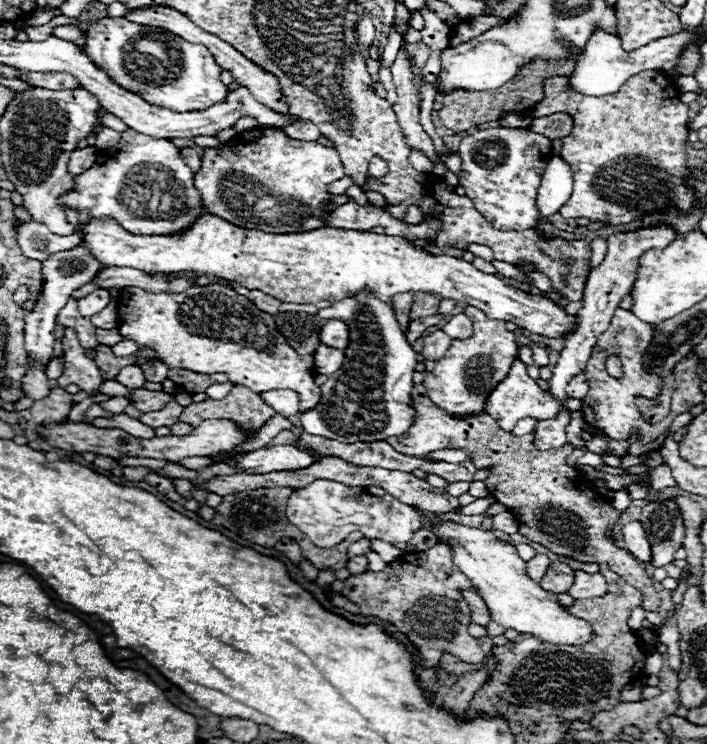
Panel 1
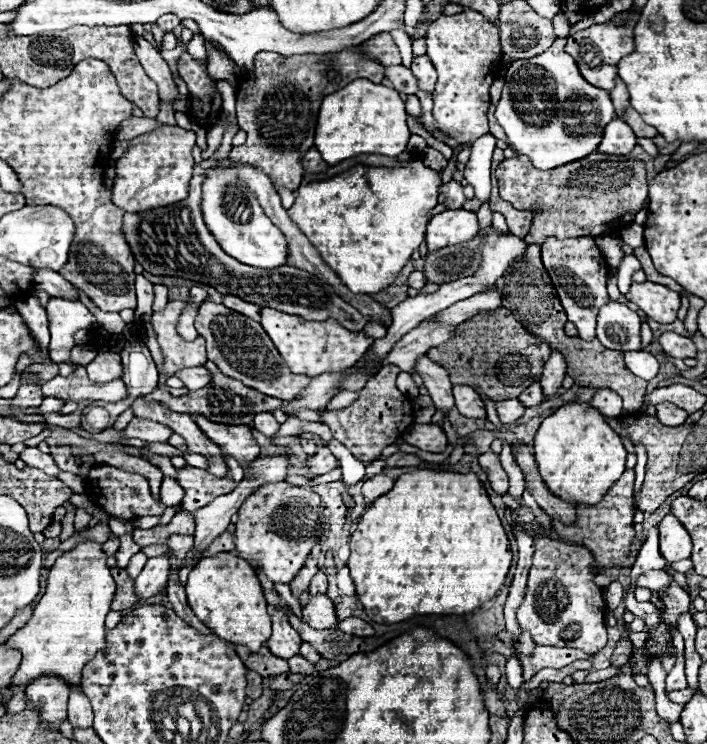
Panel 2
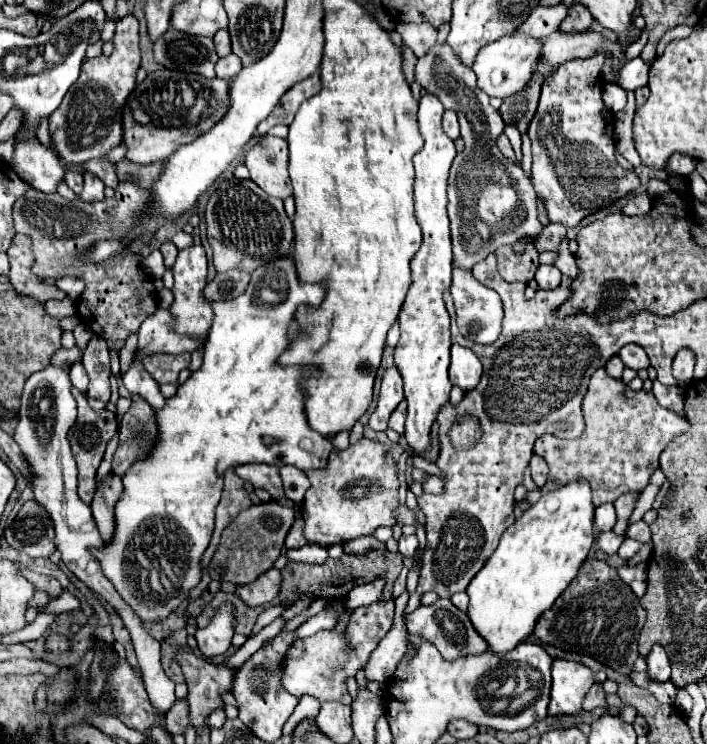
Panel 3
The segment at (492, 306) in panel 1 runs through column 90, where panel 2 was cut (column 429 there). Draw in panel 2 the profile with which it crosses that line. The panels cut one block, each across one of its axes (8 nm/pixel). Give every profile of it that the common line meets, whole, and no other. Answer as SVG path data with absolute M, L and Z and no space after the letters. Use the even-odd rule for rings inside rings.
M446 210L430 218L426 230L428 252L440 250L444 246L460 244L472 240L478 234L478 220L474 212L468 210Z

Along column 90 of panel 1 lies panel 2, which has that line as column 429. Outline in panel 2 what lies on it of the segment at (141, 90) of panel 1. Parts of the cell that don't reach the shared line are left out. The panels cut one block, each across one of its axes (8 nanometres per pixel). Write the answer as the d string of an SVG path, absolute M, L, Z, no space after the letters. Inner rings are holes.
M464 10L454 16L440 16L426 30L426 54L436 66L438 82L432 92L436 128L460 144L472 144L488 134L486 112L490 106L490 86L496 80L502 58L498 42L498 26L488 22L480 12Z

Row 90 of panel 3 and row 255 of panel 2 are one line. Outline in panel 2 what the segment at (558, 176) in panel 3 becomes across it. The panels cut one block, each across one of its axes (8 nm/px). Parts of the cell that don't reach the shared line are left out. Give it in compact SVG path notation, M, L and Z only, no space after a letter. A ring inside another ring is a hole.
M580 236L568 240L546 238L542 244L542 262L562 300L568 320L576 324L580 338L592 340L596 336L596 314L600 306L604 306L610 300L606 292L608 264L602 258L600 250L596 248L594 238L592 236Z

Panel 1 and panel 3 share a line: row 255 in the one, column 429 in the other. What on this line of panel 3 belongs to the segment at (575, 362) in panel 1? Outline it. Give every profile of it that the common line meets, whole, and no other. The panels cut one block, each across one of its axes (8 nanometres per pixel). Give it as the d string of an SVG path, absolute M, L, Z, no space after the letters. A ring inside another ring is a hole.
M438 598L434 604L430 606L420 606L418 610L414 610L412 614L406 616L406 628L410 634L420 636L424 640L428 640L430 644L434 644L438 648L438 652L444 656L444 660L452 662L458 660L462 656L476 656L476 654L484 654L488 648L488 642L484 642L482 636L478 636L476 628L472 626L470 618L466 612L458 610L450 600L446 598Z

